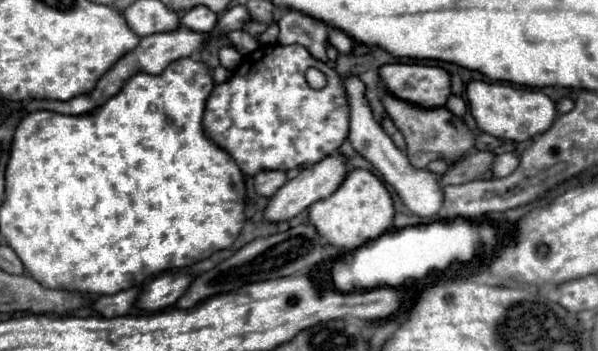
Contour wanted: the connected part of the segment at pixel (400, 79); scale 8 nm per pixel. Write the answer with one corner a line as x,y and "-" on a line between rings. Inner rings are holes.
390,63
380,67
380,79
396,97
424,107
444,107
450,97
450,75
442,67

